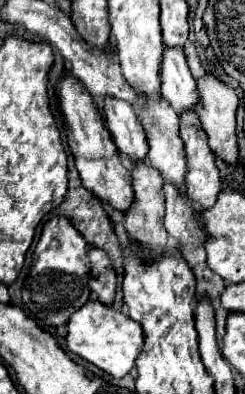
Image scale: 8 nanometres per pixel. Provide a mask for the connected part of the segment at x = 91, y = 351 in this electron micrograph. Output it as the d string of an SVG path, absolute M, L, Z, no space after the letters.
M98 299L86 301L68 319L68 349L114 377L124 377L128 371L134 369L134 359L140 353L142 339L144 335L140 323L128 319L128 315L124 315L122 311L100 303Z

